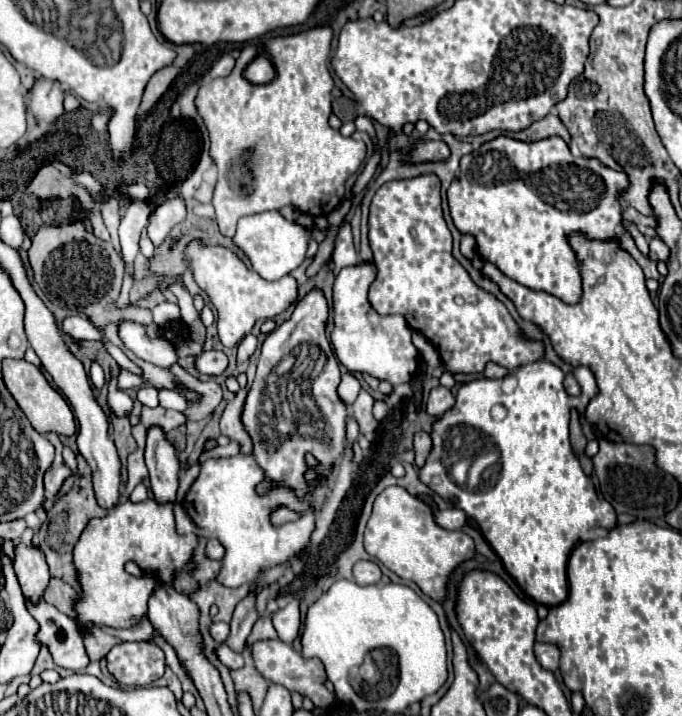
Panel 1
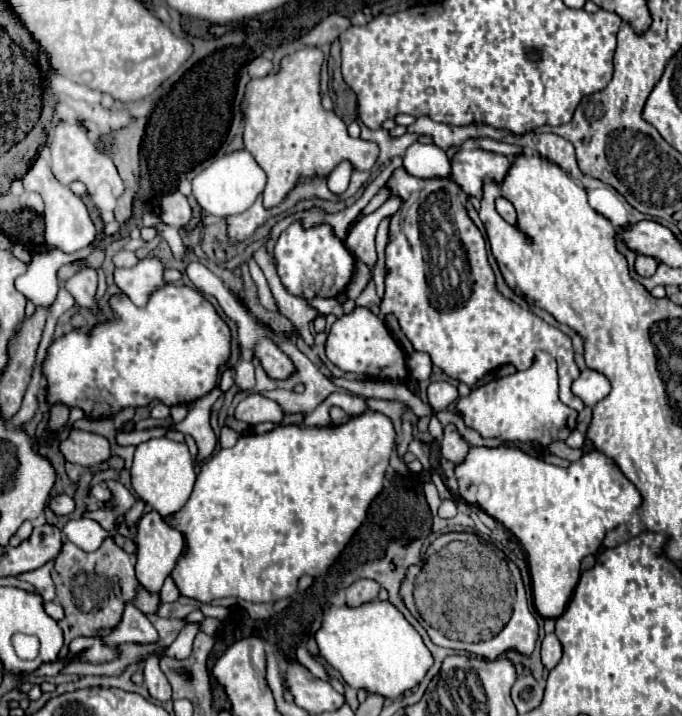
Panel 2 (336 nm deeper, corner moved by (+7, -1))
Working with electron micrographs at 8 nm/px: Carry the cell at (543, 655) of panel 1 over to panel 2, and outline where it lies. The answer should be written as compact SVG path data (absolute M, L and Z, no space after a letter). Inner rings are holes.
M546 634L542 640L542 664L552 670L562 658L562 644L556 634Z

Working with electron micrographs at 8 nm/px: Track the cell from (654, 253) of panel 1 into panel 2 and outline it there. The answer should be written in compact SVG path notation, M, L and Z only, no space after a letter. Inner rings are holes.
M642 254L636 256L636 272L640 276L652 276L656 272L656 266L658 266L658 260L656 258L642 256Z

